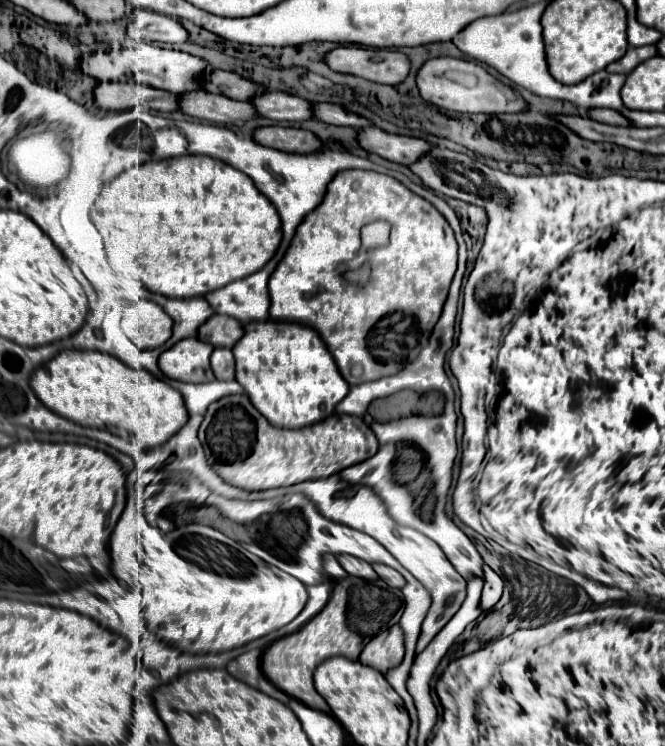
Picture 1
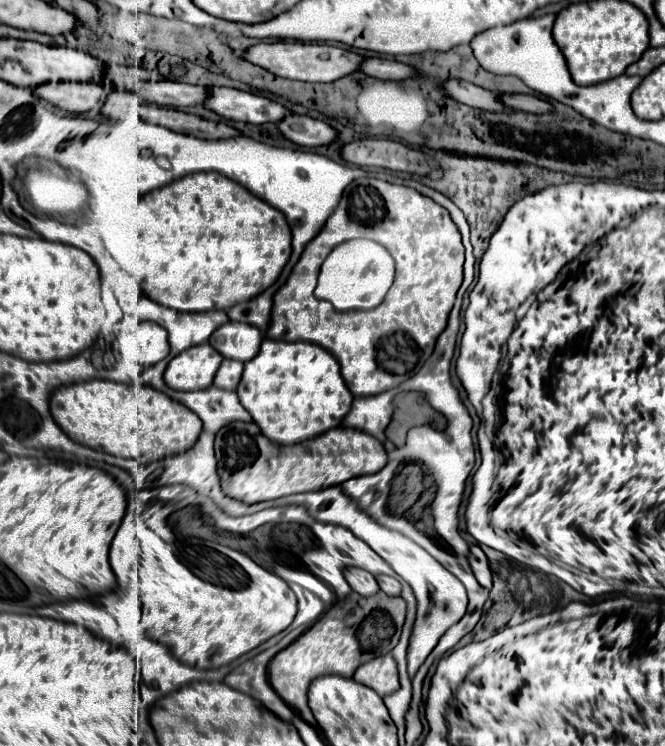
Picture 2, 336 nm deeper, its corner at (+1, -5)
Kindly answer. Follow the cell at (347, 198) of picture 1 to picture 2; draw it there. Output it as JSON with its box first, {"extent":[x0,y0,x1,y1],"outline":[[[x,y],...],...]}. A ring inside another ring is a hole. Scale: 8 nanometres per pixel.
{"extent":[265,178,463,396],"outline":[[[359,178],[345,188],[337,208],[327,218],[321,232],[305,246],[287,282],[275,292],[271,322],[265,336],[285,342],[305,340],[305,342],[321,344],[327,352],[331,352],[337,358],[341,366],[341,376],[347,388],[353,392],[353,396],[373,396],[397,388],[401,382],[413,376],[417,368],[431,356],[439,334],[447,326],[447,316],[453,308],[455,294],[461,282],[463,282],[463,244],[457,226],[449,218],[449,212],[445,212],[445,208],[435,204],[431,198],[425,198],[417,190],[411,190],[407,186],[389,184],[377,178]],[[353,238],[369,238],[383,244],[389,250],[389,254],[395,258],[397,278],[391,290],[387,292],[383,304],[379,304],[377,308],[367,312],[337,314],[331,304],[323,304],[321,300],[317,300],[313,296],[313,290],[317,284],[319,268],[327,258],[327,254],[337,244]]]}

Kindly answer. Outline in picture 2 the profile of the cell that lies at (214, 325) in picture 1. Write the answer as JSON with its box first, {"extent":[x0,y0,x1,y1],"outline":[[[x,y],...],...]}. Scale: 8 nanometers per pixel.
{"extent":[209,322,263,362],"outline":[[[227,322],[219,326],[209,338],[209,344],[219,354],[241,362],[247,362],[253,356],[257,356],[261,342],[263,342],[263,332],[257,326],[243,322]]]}

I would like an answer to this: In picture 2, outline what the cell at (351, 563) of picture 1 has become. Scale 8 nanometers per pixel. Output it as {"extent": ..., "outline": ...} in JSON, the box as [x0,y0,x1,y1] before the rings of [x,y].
{"extent":[345,568,379,596],"outline":[[[347,568],[345,570],[345,580],[349,582],[351,590],[361,594],[361,596],[373,596],[375,592],[379,592],[375,576],[361,570],[361,568]]]}

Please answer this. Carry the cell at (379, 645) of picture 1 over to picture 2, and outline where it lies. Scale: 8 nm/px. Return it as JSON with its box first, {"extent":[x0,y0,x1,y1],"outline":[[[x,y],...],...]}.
{"extent":[353,654,399,696],"outline":[[[391,654],[373,658],[371,662],[357,668],[353,678],[369,688],[375,688],[379,696],[387,696],[399,688],[399,674],[397,674],[397,662]]]}

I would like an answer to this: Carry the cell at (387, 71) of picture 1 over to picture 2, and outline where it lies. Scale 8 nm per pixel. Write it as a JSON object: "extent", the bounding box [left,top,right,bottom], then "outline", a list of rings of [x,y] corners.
{"extent":[245,42,363,82],"outline":[[[275,42],[275,44],[257,44],[247,50],[245,56],[249,62],[269,70],[275,76],[303,80],[303,82],[335,82],[343,76],[349,76],[361,70],[363,56],[327,44],[301,44],[301,42]]]}

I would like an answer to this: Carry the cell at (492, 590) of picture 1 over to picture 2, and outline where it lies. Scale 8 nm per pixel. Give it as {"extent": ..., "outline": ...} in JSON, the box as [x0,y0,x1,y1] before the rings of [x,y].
{"extent":[469,546,491,590],"outline":[[[471,546],[469,564],[471,564],[471,570],[473,570],[477,582],[483,588],[489,590],[491,588],[491,572],[489,572],[489,566],[487,566],[487,556],[483,554],[483,550],[479,546]]]}

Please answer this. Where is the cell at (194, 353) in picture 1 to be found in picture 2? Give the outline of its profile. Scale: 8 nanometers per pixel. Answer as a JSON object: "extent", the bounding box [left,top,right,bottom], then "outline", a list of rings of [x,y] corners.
{"extent":[165,342,223,390],"outline":[[[207,342],[187,348],[169,362],[165,370],[165,382],[173,390],[209,388],[221,360],[223,356],[215,348],[209,348]]]}

